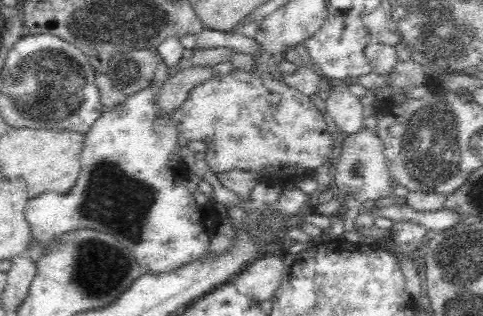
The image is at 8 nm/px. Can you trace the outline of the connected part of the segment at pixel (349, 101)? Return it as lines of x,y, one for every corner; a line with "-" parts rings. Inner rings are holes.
339,82
327,92
325,109
333,117
339,134
350,136
361,131
368,120
362,115
364,108
361,98
350,92
349,83

